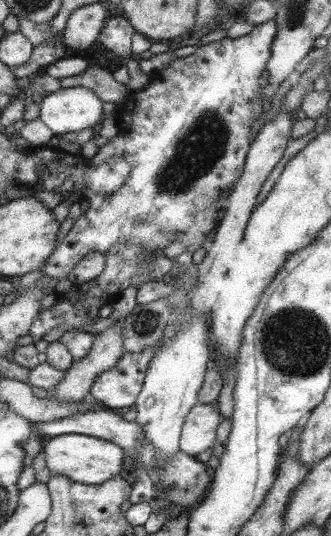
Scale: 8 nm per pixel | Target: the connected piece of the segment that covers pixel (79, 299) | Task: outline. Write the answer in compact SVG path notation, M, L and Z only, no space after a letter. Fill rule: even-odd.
M129 241L119 242L115 244L105 255L105 269L100 276L97 276L90 283L73 284L71 289L64 294L58 295L58 302L51 309L42 309L35 316L30 332L28 335L34 340L34 343L43 340L44 335L54 327L62 327L67 331L79 330L88 324L93 324L99 319L99 310L105 304L113 305L117 303L118 294L128 286L138 288L141 284L162 279L164 274L168 274L169 270L176 266L176 259L169 259L163 253L164 248L155 250L156 257L152 267L148 267L147 271L138 271L137 264L141 264L138 256L147 256L148 250L133 246Z

